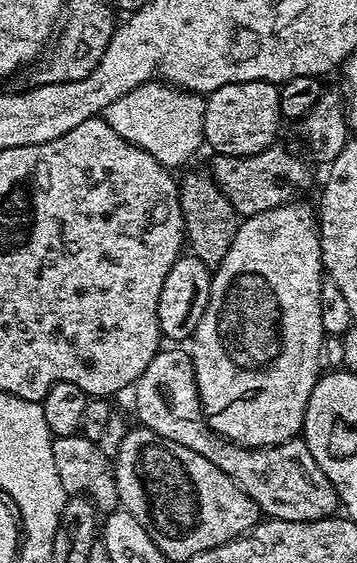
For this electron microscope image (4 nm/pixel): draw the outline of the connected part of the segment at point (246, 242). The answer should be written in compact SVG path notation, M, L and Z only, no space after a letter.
M290 202L267 210L263 214L246 216L240 221L240 228L235 234L235 240L227 251L223 262L212 273L210 282L210 298L206 309L203 310L203 318L199 318L199 326L191 337L191 357L194 366L194 376L197 379L198 396L204 412L204 420L218 436L232 440L234 444L240 444L243 448L264 450L294 439L304 429L305 411L307 402L311 398L311 390L315 386L319 373L322 371L321 340L326 339L321 321L321 281L323 279L323 265L321 263L321 233L319 220L307 205L302 202Z

